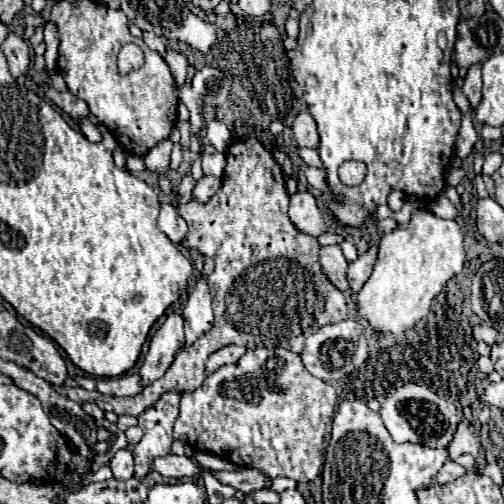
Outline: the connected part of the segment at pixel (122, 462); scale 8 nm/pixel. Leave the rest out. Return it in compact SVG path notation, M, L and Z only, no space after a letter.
M118 450L110 460L110 470L116 480L130 480L134 476L134 460L130 450Z

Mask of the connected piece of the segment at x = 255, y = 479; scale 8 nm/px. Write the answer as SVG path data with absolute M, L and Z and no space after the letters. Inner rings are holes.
M236 468L232 472L212 472L222 484L228 484L244 494L264 490L272 486L272 478L268 478L264 472L256 468Z

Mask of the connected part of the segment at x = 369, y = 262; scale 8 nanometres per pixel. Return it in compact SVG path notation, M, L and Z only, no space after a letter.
M372 246L366 254L358 256L358 260L348 266L348 284L354 294L358 294L360 288L364 286L364 282L370 278L372 268L376 264L376 252L378 252L378 248Z

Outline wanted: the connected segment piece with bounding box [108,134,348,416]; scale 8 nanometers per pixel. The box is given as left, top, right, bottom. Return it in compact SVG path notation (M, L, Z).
M248 134L244 140L234 140L226 148L226 168L222 176L222 188L210 198L208 204L200 206L200 216L198 216L198 202L190 200L188 204L178 204L178 214L186 220L188 224L188 236L182 240L182 248L186 250L198 250L200 254L212 254L216 260L214 272L208 276L210 282L210 294L214 300L214 326L210 332L200 336L196 344L188 348L180 348L176 352L176 358L172 366L166 370L162 380L152 382L146 386L140 394L130 396L130 398L110 398L112 412L120 414L130 414L130 416L140 416L144 410L148 410L164 392L194 392L200 388L200 384L206 378L206 360L212 352L220 350L222 346L228 344L240 344L244 334L244 344L248 348L254 346L266 346L266 348L288 348L292 352L300 352L304 346L304 340L312 330L340 322L346 318L346 300L344 294L334 288L326 276L322 274L322 268L318 264L318 250L320 244L316 238L306 236L294 228L294 224L288 218L288 192L284 184L284 174L280 164L274 160L272 152L254 138L254 134Z

